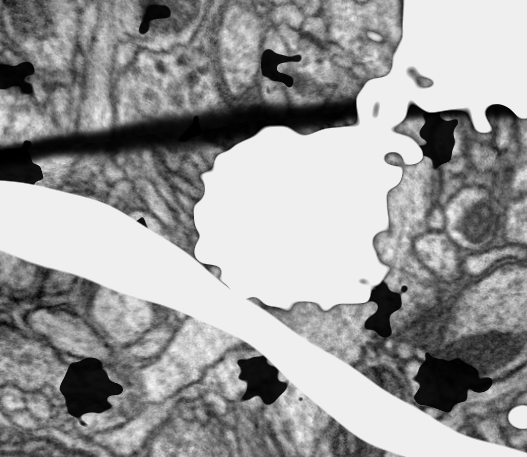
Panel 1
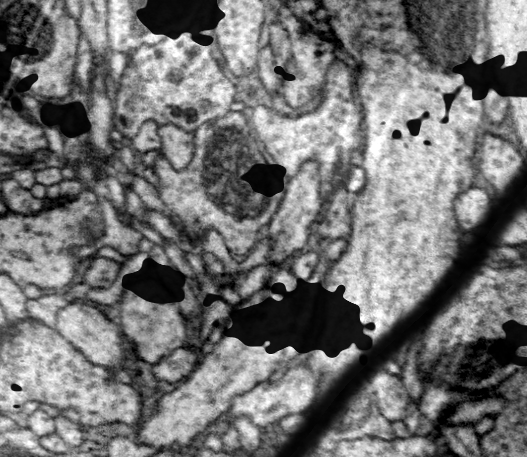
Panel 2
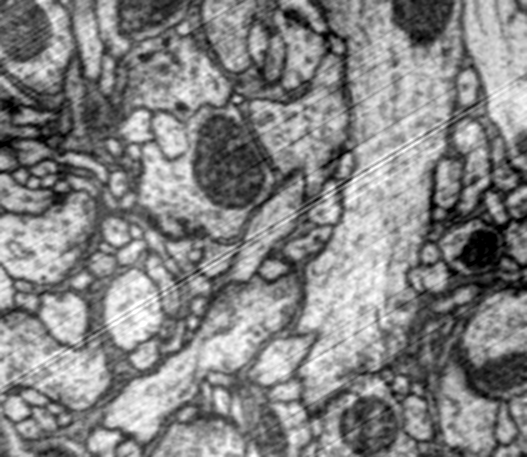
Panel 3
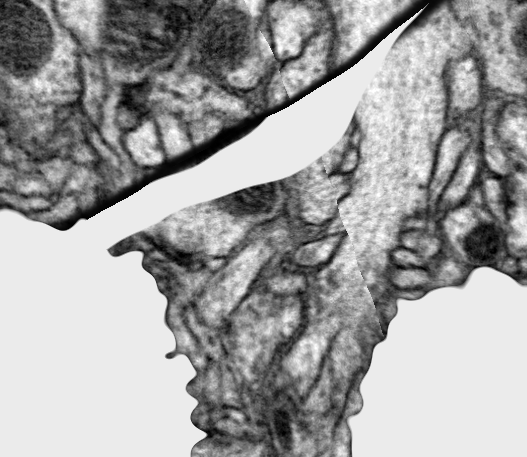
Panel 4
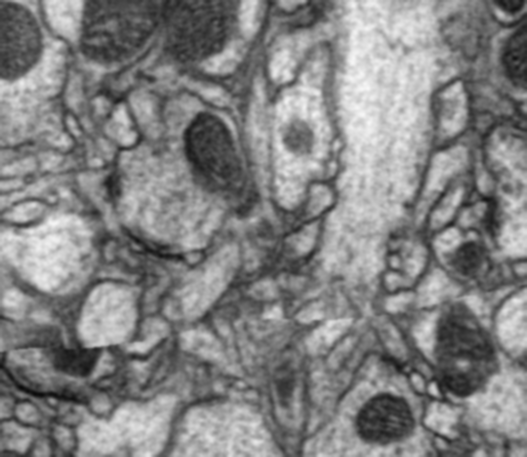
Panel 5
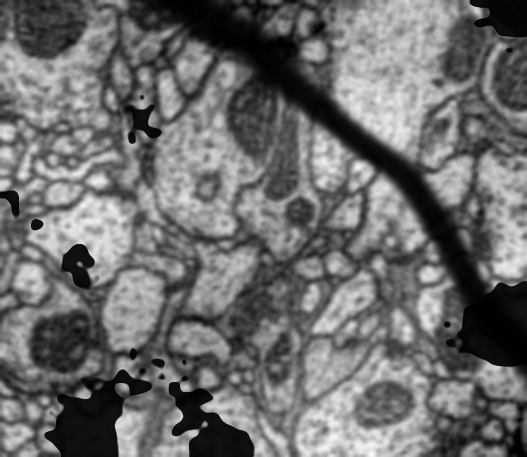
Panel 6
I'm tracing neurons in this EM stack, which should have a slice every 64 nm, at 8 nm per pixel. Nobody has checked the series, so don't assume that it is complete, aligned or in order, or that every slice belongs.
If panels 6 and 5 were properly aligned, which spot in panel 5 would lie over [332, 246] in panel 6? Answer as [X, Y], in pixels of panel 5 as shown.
[295, 268]

